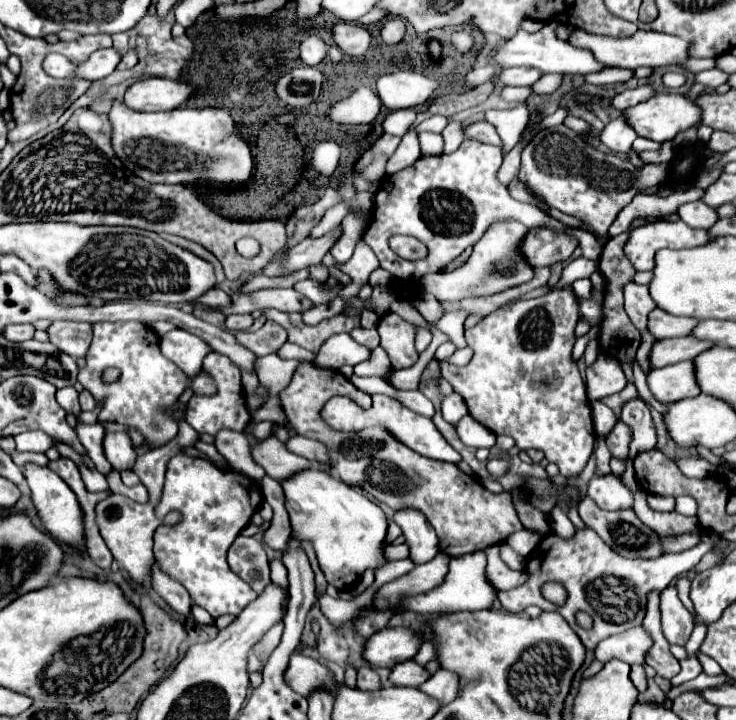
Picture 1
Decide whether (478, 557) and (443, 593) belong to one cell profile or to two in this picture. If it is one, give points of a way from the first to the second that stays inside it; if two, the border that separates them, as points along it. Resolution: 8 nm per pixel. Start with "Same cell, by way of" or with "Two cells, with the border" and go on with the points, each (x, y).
Same cell, by way of (464, 579)

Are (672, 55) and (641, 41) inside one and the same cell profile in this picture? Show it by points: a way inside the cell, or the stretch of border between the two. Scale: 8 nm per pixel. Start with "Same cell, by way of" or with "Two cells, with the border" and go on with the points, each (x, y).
Same cell, by way of (657, 47)

